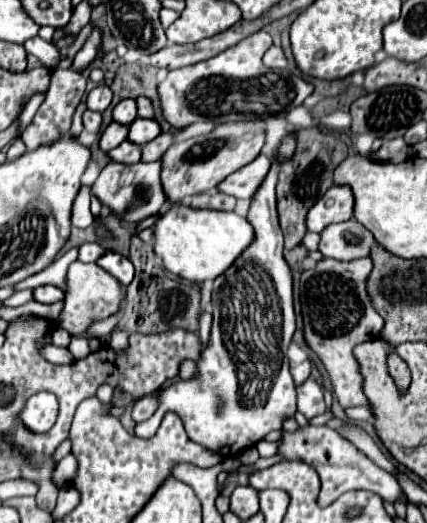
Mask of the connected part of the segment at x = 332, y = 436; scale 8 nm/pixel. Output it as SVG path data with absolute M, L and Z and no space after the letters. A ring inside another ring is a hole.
M305 425L293 433L283 429L277 455L285 457L285 459L301 459L319 473L319 477L321 477L321 491L319 491L319 499L317 499L319 507L331 505L339 495L343 495L351 489L365 489L365 491L377 493L383 501L389 501L389 503L395 503L397 499L401 499L405 495L403 489L399 487L397 479L391 473L377 467L367 455L363 455L347 439L343 439L337 431L333 431L325 425L321 425L321 427Z

